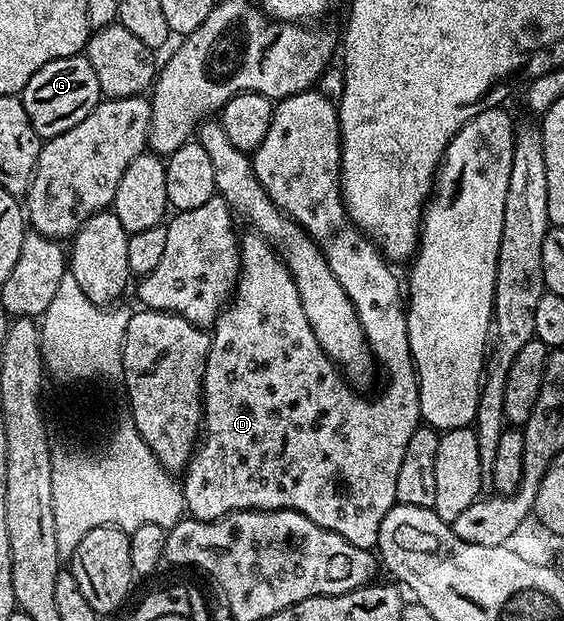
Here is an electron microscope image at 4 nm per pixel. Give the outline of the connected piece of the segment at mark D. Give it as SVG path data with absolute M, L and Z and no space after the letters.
M315 88L307 89L304 93L284 97L275 102L270 119L270 131L266 131L266 139L251 154L253 173L258 183L268 192L270 199L281 211L293 218L316 241L322 255L328 260L330 269L334 271L338 282L345 288L346 295L353 303L357 311L358 319L365 331L365 337L375 357L375 364L388 376L388 382L384 390L373 401L367 401L359 397L357 390L346 380L343 372L337 368L335 362L324 353L322 347L311 330L310 323L302 309L302 301L299 298L298 287L291 277L284 262L281 261L276 250L260 237L255 231L243 234L239 242L240 271L236 278L236 291L230 300L220 310L216 324L211 330L210 351L206 359L206 371L204 372L204 415L202 418L202 436L196 446L196 452L192 454L192 460L188 462L188 468L182 473L182 488L184 490L184 503L187 512L193 521L213 521L219 517L225 517L228 513L239 513L241 509L294 509L297 513L306 515L318 527L326 531L334 531L342 535L354 547L369 551L376 549L378 539L378 527L382 527L382 519L386 519L386 511L390 511L397 504L396 488L398 487L398 467L402 467L402 455L406 455L406 443L410 443L410 435L422 424L420 420L420 388L416 378L416 364L412 361L410 351L410 339L408 338L408 314L406 312L406 297L402 292L402 281L396 278L393 266L387 257L380 252L376 242L362 232L352 220L348 218L348 208L344 206L344 197L340 193L340 110L337 102L332 101L324 93L316 93Z

